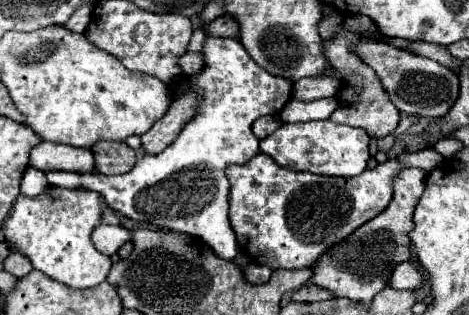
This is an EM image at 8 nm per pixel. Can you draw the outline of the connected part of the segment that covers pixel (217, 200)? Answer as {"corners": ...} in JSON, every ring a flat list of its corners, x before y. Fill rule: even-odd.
{"corners":[[208,35,202,51,204,55,204,69,196,73,196,77,186,77,182,85,170,85,174,87,172,93,174,97,186,95,186,93,196,93,196,119,188,121,180,135,168,145,158,155,144,155,138,159,132,171,126,175,100,175,100,173,66,173,66,171,52,171,46,173,48,183,64,189,92,189,100,195,106,197,106,203,134,219,134,221,144,221,152,223,156,227,168,227,172,231,188,233,194,237,204,239,218,257,222,259,234,259,238,249,234,229,230,227,228,221,228,199,230,199,230,183,226,179,226,167,228,165,244,165,248,163,256,153,258,153,258,139,252,133,252,123,262,117,262,115,278,115,284,105,290,101,292,93,292,79,282,79,270,75,266,69,262,69,254,59,246,53,244,45,238,39,228,39,228,37,212,37]]}

